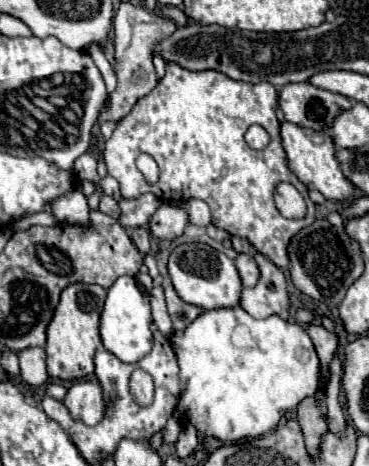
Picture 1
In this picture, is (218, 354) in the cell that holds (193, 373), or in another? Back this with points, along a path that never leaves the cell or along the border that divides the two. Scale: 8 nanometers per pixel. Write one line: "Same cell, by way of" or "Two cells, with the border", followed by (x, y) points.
Same cell, by way of (214, 369)

